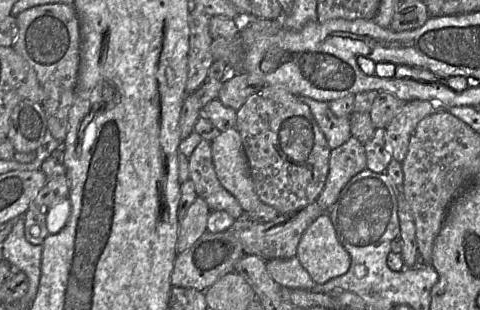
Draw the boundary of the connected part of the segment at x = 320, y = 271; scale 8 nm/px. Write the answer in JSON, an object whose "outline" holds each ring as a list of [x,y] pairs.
{"outline":[[[328,213],[316,218],[303,233],[297,258],[316,284],[345,274],[351,256],[340,243]]]}

